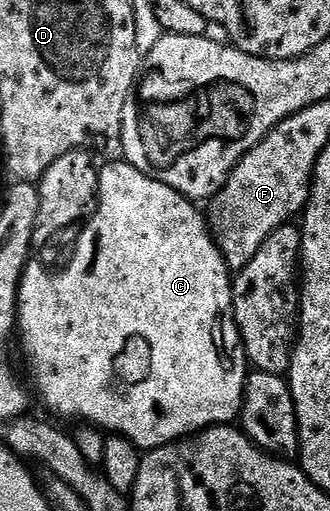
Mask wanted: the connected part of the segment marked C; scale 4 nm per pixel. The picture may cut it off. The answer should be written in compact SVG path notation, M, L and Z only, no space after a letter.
M111 163L100 170L97 206L86 220L82 228L84 231L75 243L75 252L64 271L46 271L36 261L28 262L23 277L19 280L17 339L18 342L19 339L23 342L23 355L27 358L35 391L43 398L45 406L51 407L56 403L61 410L67 411L71 419L83 419L79 421L104 432L123 436L139 449L154 449L164 447L166 443L178 443L188 435L194 435L196 431L234 424L243 408L243 391L247 385L249 364L231 304L233 275L212 238L204 212L199 212L195 208L198 206L177 193L177 189L165 185L154 174L143 171L138 171L131 163Z

